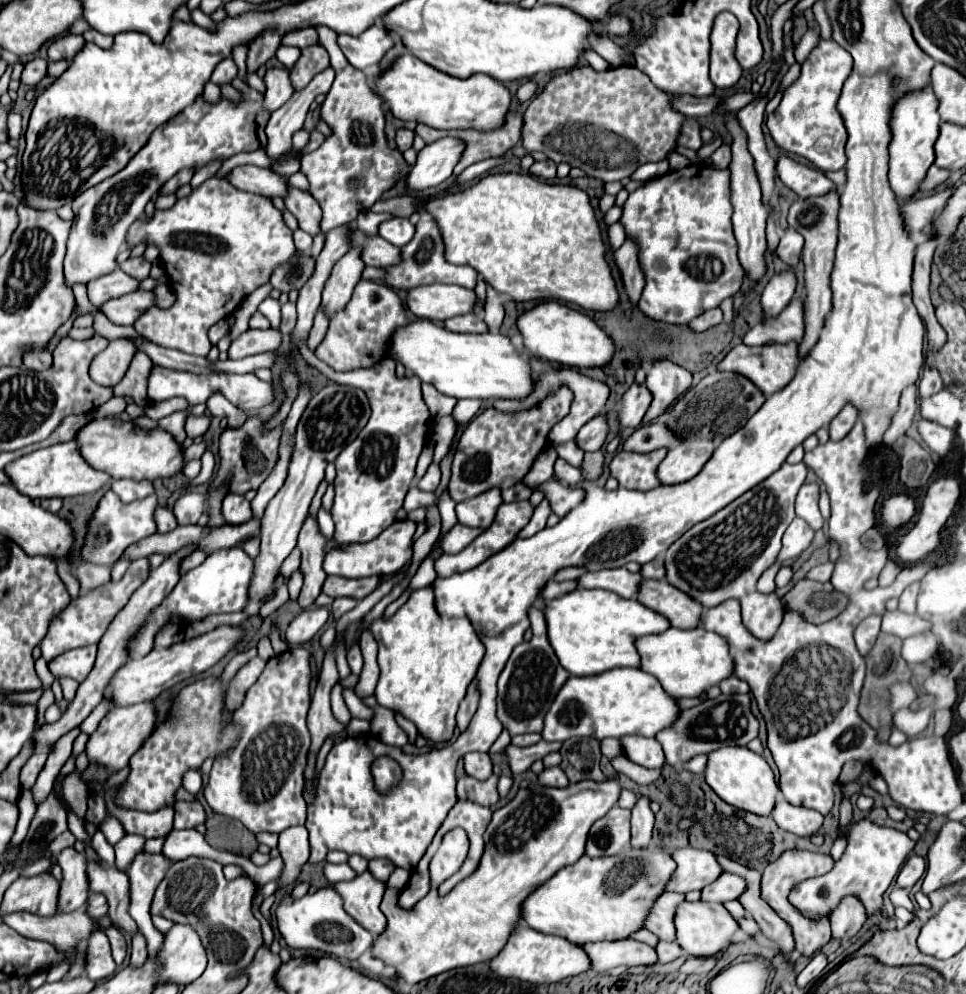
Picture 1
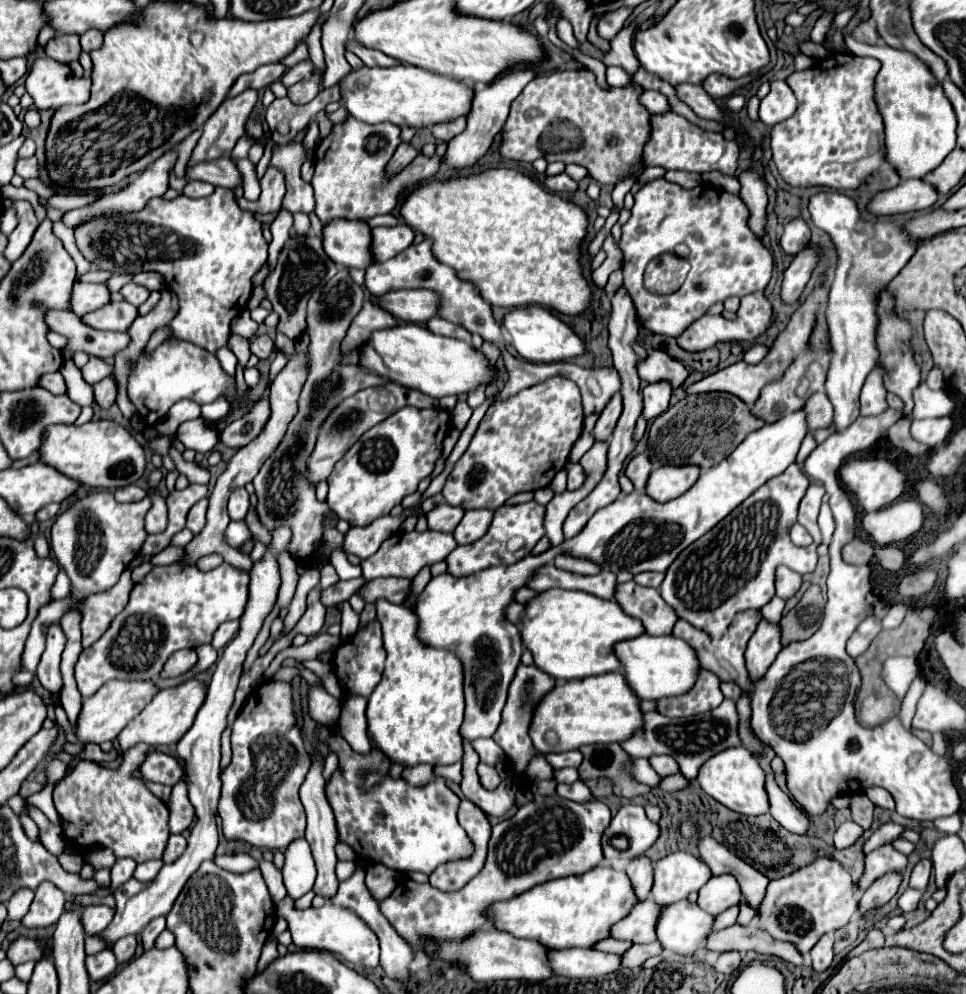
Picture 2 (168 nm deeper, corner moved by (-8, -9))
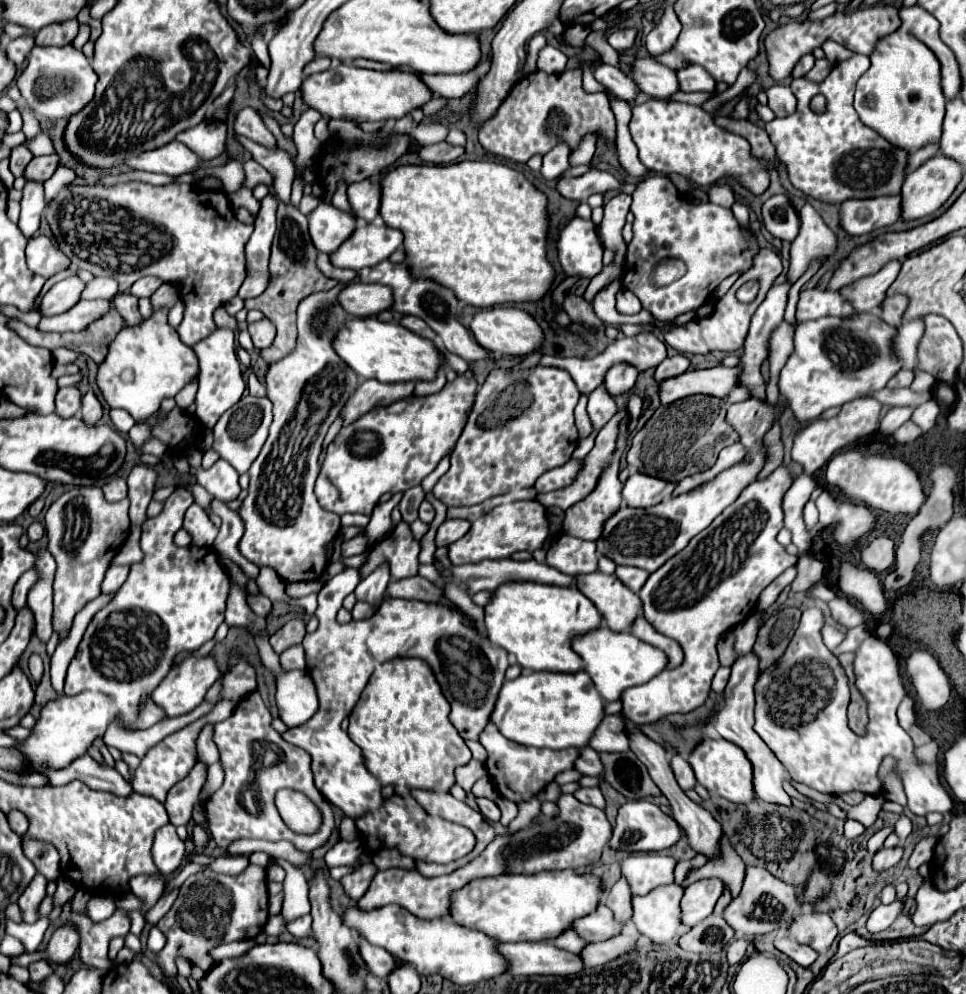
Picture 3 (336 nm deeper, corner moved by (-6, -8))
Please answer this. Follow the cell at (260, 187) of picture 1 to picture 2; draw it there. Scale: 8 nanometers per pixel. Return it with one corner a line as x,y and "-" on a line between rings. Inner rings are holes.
230,158
212,160
210,164
198,164
194,168
186,168
186,178
188,180
204,180
214,186
228,188
228,190
236,190
244,184
238,166

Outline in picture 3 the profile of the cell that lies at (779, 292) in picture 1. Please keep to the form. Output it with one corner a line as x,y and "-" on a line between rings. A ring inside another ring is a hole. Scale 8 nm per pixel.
810,203
800,209
800,219
800,233
792,241
790,249
788,281
792,283
800,279
812,259
826,259
836,249
836,235
830,231
830,227
822,221
820,213

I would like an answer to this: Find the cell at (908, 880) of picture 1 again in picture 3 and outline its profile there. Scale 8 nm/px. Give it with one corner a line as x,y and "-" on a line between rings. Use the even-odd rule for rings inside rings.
924,837
924,839
920,839
920,841
916,843
912,855
910,855
908,865
910,865
912,869
918,869
922,863
930,861
930,859
932,859
932,851
934,851
936,841
938,841
938,837

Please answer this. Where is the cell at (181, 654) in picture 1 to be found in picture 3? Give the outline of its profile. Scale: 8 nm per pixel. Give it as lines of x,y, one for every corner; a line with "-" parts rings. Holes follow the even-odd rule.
84,691
74,697
56,697
54,701
48,701
40,717
36,719
34,727
30,729
30,737
22,739
18,749
26,765
22,769
16,769
16,775
32,775
32,773
44,773
44,771
56,771
56,769
66,769
74,759
82,757
88,747
96,741
96,737
102,737
106,727
116,719
116,705
112,699
106,695
94,693
94,691

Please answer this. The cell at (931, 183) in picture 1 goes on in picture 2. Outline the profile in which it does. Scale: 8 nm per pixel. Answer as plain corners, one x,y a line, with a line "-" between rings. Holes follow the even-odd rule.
906,180
892,190
878,192
870,202
870,212
876,216
892,216
904,212
920,212
934,206
938,190
924,180

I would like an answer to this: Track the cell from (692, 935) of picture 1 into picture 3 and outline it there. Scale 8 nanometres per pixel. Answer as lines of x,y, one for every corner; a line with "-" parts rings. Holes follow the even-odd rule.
676,883
656,887
648,895
632,895
632,911
634,911
632,923
652,943
672,941
680,925
680,899
682,899
682,887

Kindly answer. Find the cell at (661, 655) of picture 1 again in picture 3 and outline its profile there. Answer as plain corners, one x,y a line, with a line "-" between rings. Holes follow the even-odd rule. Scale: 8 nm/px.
598,627
584,635
572,637
570,647
584,661
582,671
590,675
594,687
600,691
600,695
606,701
618,701
620,691
624,691
624,687
634,687
634,685
646,683
648,679
652,679
652,675
662,673
666,667
664,653
660,649
656,649
648,643
642,643
640,639
636,639
630,633
616,633
608,627

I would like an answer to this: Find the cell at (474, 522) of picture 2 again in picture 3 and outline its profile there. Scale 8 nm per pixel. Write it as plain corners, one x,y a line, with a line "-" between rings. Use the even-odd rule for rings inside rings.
446,519
446,521
438,527
438,531
436,531
436,539
434,539
436,547
450,545
452,541
460,539
460,535
468,533
468,525
470,525
470,523
464,521
464,519

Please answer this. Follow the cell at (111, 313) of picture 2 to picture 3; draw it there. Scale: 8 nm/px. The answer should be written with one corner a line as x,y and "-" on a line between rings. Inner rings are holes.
80,301
72,309
54,315
54,317
42,317
38,323
38,331
56,331
56,333
66,333
66,331
82,331
88,323
94,319
102,317
110,309
110,301

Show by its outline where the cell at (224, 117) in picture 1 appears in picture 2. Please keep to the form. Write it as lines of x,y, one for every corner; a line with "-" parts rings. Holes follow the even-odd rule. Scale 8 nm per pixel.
168,150
168,152
162,154
156,162
152,162
144,172
140,172
138,176
132,176
130,182
128,182
122,190
118,190
118,192
108,192
108,194
100,196
96,202
84,206
84,208
66,212
64,218
62,218
62,222
64,222
66,226
70,226
70,228
78,228
78,226
82,226
82,224
86,224
86,222
90,222
90,220
96,220
96,218
100,218
100,216
106,216
106,214
110,214
110,212
116,212
116,214
140,212
152,198
158,198
158,196
162,196
162,194
168,190
170,172
172,172
176,160
178,160
178,152
176,152
176,150

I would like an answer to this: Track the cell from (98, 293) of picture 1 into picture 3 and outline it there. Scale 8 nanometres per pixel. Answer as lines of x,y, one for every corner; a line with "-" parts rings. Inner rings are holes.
68,277
68,279
62,279
62,281
54,283
44,293
44,297
40,299
38,313
42,317
50,317
50,315
68,311
70,307
74,307
80,301
82,289
84,289
84,283
80,279
76,279
76,277

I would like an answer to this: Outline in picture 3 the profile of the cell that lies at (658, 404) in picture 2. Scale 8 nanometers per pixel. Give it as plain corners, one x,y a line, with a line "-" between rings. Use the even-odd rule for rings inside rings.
676,353
668,359
664,359
658,367
656,367
656,373
654,373
654,379
668,379
668,377
674,377
674,375
680,375
684,371
690,369
690,359
682,353

